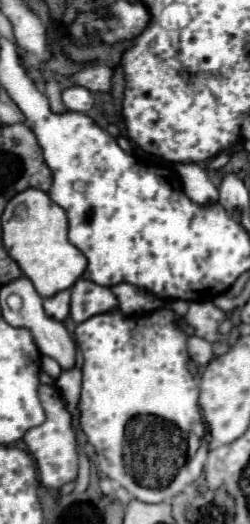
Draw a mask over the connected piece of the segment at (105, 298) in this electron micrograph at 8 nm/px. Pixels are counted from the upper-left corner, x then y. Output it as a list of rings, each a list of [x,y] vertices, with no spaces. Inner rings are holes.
[[[80,277],[72,285],[72,303],[70,303],[70,317],[76,323],[90,319],[92,315],[106,313],[118,307],[118,299],[108,287],[96,285],[84,277]]]

